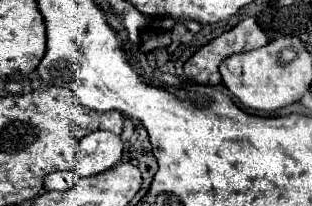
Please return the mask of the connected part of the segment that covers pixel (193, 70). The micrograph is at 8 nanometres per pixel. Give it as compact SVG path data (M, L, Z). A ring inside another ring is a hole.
M255 17L243 19L231 31L225 31L221 37L213 39L205 47L201 47L183 67L185 75L201 85L219 85L219 65L225 57L241 51L251 51L263 47L267 43L265 33L259 29Z

